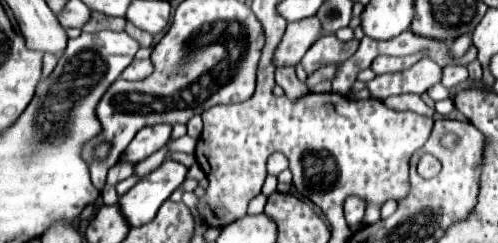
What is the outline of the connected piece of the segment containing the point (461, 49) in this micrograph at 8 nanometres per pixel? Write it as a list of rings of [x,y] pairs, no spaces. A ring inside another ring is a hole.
[[[464,34],[455,39],[455,42],[451,44],[451,48],[449,48],[449,50],[451,50],[451,54],[453,54],[455,58],[461,58],[466,54],[471,45],[471,38],[468,35]]]

